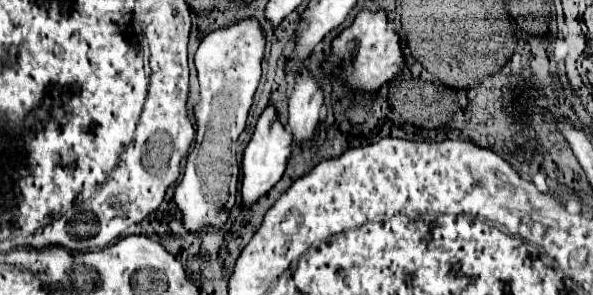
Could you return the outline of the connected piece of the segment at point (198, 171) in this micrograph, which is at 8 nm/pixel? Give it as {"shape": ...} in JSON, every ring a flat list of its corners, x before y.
{"shape":[[250,16,210,32,194,56,200,82,200,104,194,110,198,132,194,150,186,160,184,178,174,192,174,202,182,210,184,224,190,232,208,224,222,226,228,218,226,210,234,204,240,174,236,164,236,140,246,126,248,110,260,82,264,46,266,32,262,24]]}

